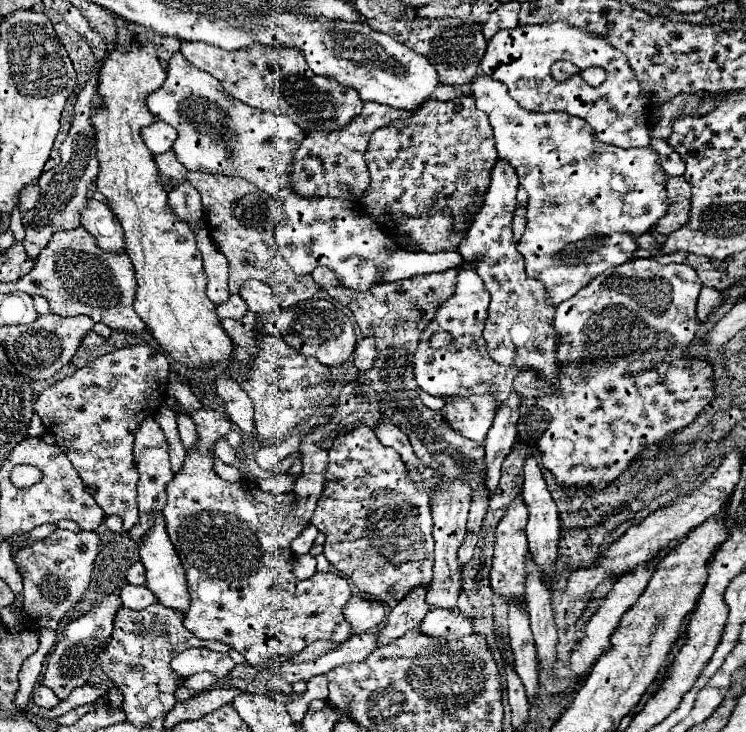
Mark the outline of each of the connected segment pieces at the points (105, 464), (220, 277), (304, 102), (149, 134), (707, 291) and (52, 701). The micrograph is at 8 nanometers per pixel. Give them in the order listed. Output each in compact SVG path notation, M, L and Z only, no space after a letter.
M148 344L128 346L114 350L110 354L104 354L90 362L88 366L76 370L72 376L66 376L64 380L52 384L44 392L40 392L34 410L40 416L42 424L48 432L54 434L56 444L64 450L64 454L72 460L76 472L86 482L88 488L94 490L94 500L98 506L110 516L116 514L124 520L124 530L128 532L138 522L138 506L136 506L136 482L138 482L138 470L134 462L134 438L140 430L140 424L146 418L154 418L158 410L166 402L166 386L168 386L168 374L170 364L168 358L150 348Z
M202 218L192 232L196 236L198 250L202 252L202 258L204 258L204 272L208 276L206 294L214 304L226 302L230 298L230 292L228 292L228 258L212 242L212 238L206 230L206 218Z
M184 42L180 52L190 64L222 82L224 90L240 102L264 112L284 114L292 118L304 132L340 130L348 126L364 108L364 102L356 90L340 86L330 78L312 74L296 50L260 50L260 46L254 46L252 50L228 52L204 42Z
M154 122L144 130L144 142L152 150L152 154L164 154L172 150L172 142L176 140L176 130L166 122Z
M704 286L702 290L700 290L700 298L698 298L698 320L706 320L708 318L708 314L716 308L716 306L720 306L720 302L722 302L722 294L718 292L718 290L714 290L714 288L708 288L708 286Z
M38 686L38 688L34 690L34 704L36 704L36 706L40 706L40 708L54 708L58 702L60 702L58 696L56 696L50 688Z

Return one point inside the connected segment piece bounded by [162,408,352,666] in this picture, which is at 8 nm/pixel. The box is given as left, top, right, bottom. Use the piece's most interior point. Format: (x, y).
(234, 539)

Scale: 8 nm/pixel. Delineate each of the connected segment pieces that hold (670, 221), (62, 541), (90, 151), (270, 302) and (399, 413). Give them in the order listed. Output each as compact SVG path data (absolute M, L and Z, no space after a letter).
M684 176L668 178L666 190L668 190L668 212L656 224L656 230L664 236L684 226L690 210L690 186Z
M56 530L44 540L34 540L14 552L14 562L20 568L24 582L22 602L18 608L18 624L26 630L58 630L58 624L70 612L82 594L88 590L90 574L94 568L94 558L98 552L100 538L96 532L68 532Z
M96 66L92 72L88 72L88 82L76 98L74 120L72 120L72 126L70 126L70 132L68 132L64 144L60 146L62 162L38 178L42 198L36 204L36 210L32 210L32 214L26 214L22 218L22 224L26 230L24 248L30 258L36 258L40 254L40 250L50 242L52 234L56 234L60 230L76 230L80 226L80 218L82 218L80 212L86 208L88 190L100 172L100 162L96 156L96 130L90 122L92 114L104 102L104 98L96 90L98 72L100 72L100 66Z
M248 280L248 282L244 282L244 286L240 288L240 296L248 304L248 308L252 312L256 312L256 314L278 310L278 302L276 302L274 292L270 290L268 284L264 284L260 280Z
M316 268L312 272L314 280L320 284L322 290L328 292L330 298L336 298L344 306L348 306L356 318L356 324L360 326L364 336L374 336L376 338L376 348L378 348L378 362L372 370L362 370L358 374L360 382L370 384L378 394L380 402L384 406L382 412L388 414L392 424L400 426L412 442L412 448L428 466L438 470L438 476L442 480L452 480L452 478L464 478L472 486L472 506L468 514L468 530L466 538L458 550L458 564L464 566L476 548L478 542L478 530L482 526L484 512L488 508L488 498L484 492L484 444L472 442L468 438L460 438L454 430L448 430L444 426L440 414L432 412L426 408L420 398L418 398L418 386L412 378L412 354L416 352L420 334L424 326L432 320L432 314L436 312L438 302L444 302L444 298L450 298L450 294L456 288L456 270L446 270L440 274L428 274L428 276L418 276L418 278L408 278L408 280L396 280L392 284L382 284L376 286L368 292L356 292L352 288L344 288L336 274L328 268Z

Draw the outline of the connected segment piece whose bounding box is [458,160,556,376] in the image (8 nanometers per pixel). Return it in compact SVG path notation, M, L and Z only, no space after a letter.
M498 160L492 168L492 180L484 206L472 222L468 238L460 244L458 252L474 266L474 272L484 280L492 298L484 326L484 340L490 358L504 366L532 366L532 370L552 376L552 350L556 348L552 330L554 310L544 302L544 286L526 276L524 258L518 252L518 242L514 240L512 216L516 208L516 188L516 172L508 166L508 162Z

